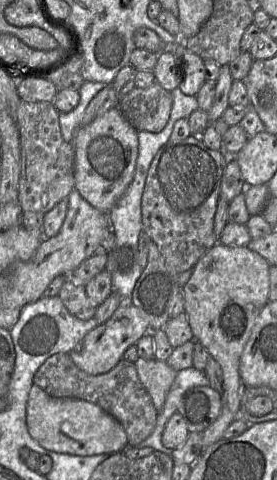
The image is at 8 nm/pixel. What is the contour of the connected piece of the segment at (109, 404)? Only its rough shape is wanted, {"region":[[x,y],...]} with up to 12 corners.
{"region":[[69,353],[38,368],[50,396],[79,398],[121,423],[142,444],[158,412],[134,362],[91,375]]}

